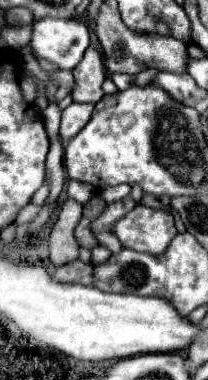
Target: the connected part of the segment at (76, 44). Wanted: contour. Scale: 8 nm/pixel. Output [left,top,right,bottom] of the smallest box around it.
[33,18,89,70]

